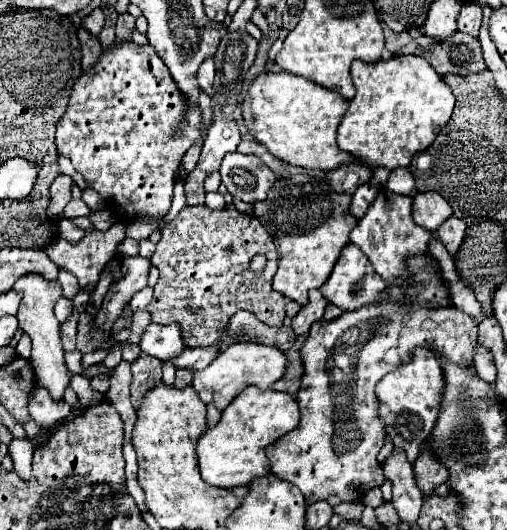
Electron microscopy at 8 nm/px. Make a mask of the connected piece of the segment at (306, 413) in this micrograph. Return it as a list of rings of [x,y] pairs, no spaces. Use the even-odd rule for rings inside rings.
[[[412,258],[412,262],[408,262],[408,270],[416,272],[412,276],[412,280],[416,282],[400,286],[388,284],[388,292],[384,292],[384,296],[388,298],[382,300],[378,306],[362,306],[360,310],[344,312],[338,320],[318,322],[316,326],[312,326],[304,342],[302,360],[306,372],[302,376],[302,388],[298,392],[298,406],[302,418],[296,430],[288,432],[278,442],[268,446],[266,456],[270,460],[272,474],[298,486],[306,504],[314,504],[318,500],[324,500],[330,506],[336,506],[340,502],[358,502],[364,492],[384,484],[382,466],[378,464],[376,456],[386,440],[386,434],[378,416],[380,402],[376,402],[374,386],[388,372],[408,362],[414,348],[434,348],[450,362],[472,360],[478,328],[472,316],[466,316],[452,306],[440,270],[434,268],[430,258]]]

